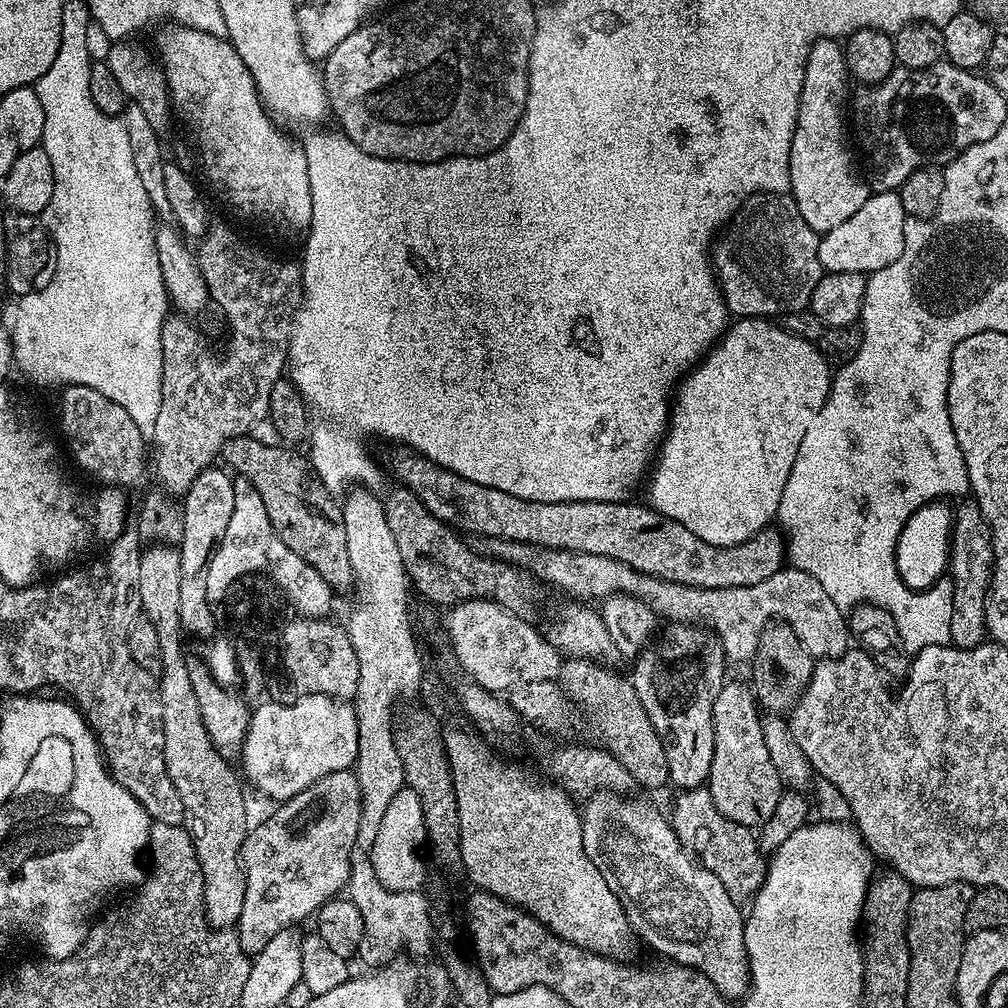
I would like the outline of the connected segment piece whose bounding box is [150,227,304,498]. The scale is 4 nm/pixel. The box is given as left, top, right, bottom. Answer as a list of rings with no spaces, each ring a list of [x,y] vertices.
[[[216,228],[203,237],[200,252],[198,250],[198,263],[200,272],[204,275],[204,281],[208,287],[209,297],[224,311],[224,316],[228,319],[228,345],[224,352],[216,353],[208,345],[208,340],[195,328],[191,319],[180,314],[169,315],[164,321],[162,330],[162,406],[158,406],[158,422],[154,422],[154,434],[150,438],[151,443],[156,443],[156,472],[160,475],[163,491],[177,498],[183,497],[184,493],[194,486],[194,478],[202,470],[213,467],[217,463],[218,457],[224,451],[224,443],[233,440],[235,436],[246,436],[251,433],[254,422],[268,419],[268,407],[270,406],[270,390],[274,390],[274,382],[285,375],[288,363],[288,336],[292,332],[292,320],[296,317],[296,311],[300,309],[300,302],[304,298],[304,279],[300,273],[301,265],[292,260],[279,260],[276,256],[267,256],[260,248],[255,248],[252,244],[247,244],[238,233],[232,228]]]

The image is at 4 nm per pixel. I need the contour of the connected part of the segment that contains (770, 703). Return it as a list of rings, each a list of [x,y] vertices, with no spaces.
[[[773,622],[762,630],[750,667],[752,667],[750,684],[759,707],[768,714],[788,714],[800,701],[804,687],[812,677],[814,658],[789,624]]]

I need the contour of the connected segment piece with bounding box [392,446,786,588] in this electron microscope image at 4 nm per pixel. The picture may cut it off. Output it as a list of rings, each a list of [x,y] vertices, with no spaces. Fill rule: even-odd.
[[[407,446],[397,447],[392,456],[392,472],[403,487],[412,491],[426,506],[430,514],[434,514],[444,524],[455,526],[461,533],[473,532],[479,538],[499,538],[502,540],[518,540],[523,544],[534,544],[538,548],[557,548],[582,554],[598,554],[606,558],[614,558],[618,562],[628,564],[634,570],[645,572],[647,576],[656,576],[660,580],[669,580],[679,584],[689,584],[695,588],[733,588],[734,586],[754,586],[774,573],[780,571],[786,560],[786,540],[779,527],[769,526],[754,534],[746,542],[734,546],[710,546],[710,542],[702,542],[698,534],[690,534],[682,522],[666,520],[661,512],[644,504],[633,502],[534,502],[523,500],[514,494],[506,494],[506,490],[494,490],[490,486],[482,486],[478,482],[470,482],[450,470],[441,468],[433,460],[428,460],[420,453]]]

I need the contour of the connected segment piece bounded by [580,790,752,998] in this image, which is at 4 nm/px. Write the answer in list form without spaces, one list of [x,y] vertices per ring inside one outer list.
[[[593,791],[583,801],[585,804],[582,804],[582,811],[580,813],[580,821],[582,822],[582,846],[586,850],[590,862],[594,862],[594,866],[598,866],[598,870],[602,870],[602,878],[606,878],[610,890],[614,890],[616,896],[622,897],[628,920],[632,924],[633,933],[643,943],[645,940],[646,943],[652,944],[654,951],[661,952],[664,955],[661,957],[667,958],[669,961],[677,964],[685,964],[687,968],[697,968],[699,972],[706,974],[706,978],[710,978],[710,982],[714,982],[714,986],[718,986],[718,990],[722,995],[729,998],[737,998],[736,996],[742,995],[744,991],[749,991],[752,983],[752,974],[748,971],[748,955],[746,954],[746,942],[744,941],[745,917],[742,915],[742,912],[736,909],[739,908],[737,901],[732,900],[730,894],[726,894],[726,886],[722,886],[722,882],[718,882],[718,878],[714,878],[714,874],[710,874],[710,870],[703,868],[700,865],[700,861],[680,843],[680,839],[676,837],[676,831],[672,829],[669,817],[665,813],[663,816],[654,805],[647,804],[644,800],[631,800],[628,796],[619,796],[616,793],[619,791],[600,791]]]

